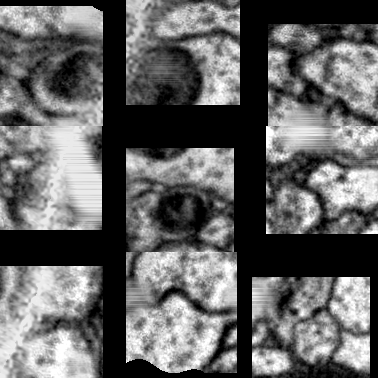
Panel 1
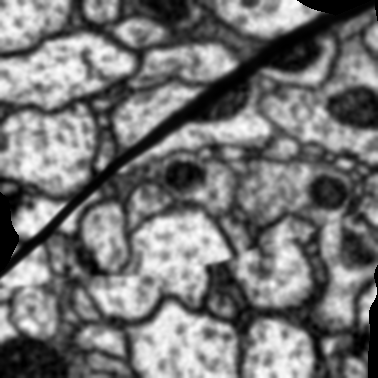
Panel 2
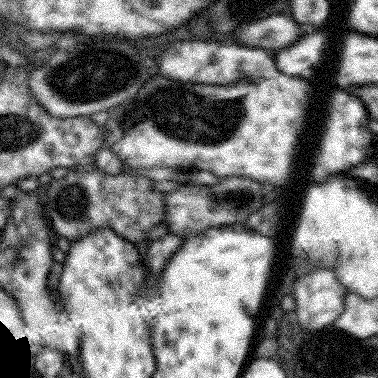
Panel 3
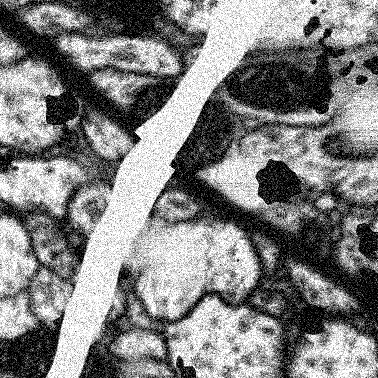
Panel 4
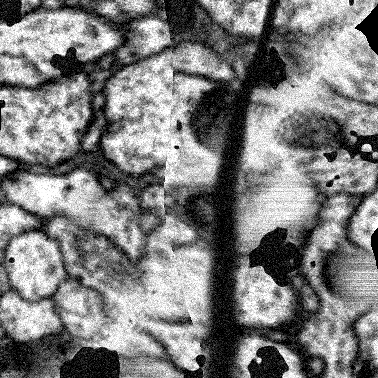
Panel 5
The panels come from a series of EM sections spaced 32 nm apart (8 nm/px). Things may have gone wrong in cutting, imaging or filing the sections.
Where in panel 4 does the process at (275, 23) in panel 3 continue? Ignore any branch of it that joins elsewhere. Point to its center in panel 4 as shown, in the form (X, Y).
(47, 18)

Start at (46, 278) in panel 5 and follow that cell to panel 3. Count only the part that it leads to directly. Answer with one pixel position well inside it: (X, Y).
(369, 262)

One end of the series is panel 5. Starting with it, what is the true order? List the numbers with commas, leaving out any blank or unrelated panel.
5, 1, 4, 2, 3

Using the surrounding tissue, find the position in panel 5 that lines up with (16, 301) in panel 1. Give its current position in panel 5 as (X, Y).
(314, 294)

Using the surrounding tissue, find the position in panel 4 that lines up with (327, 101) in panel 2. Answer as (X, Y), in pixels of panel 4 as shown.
(329, 139)

